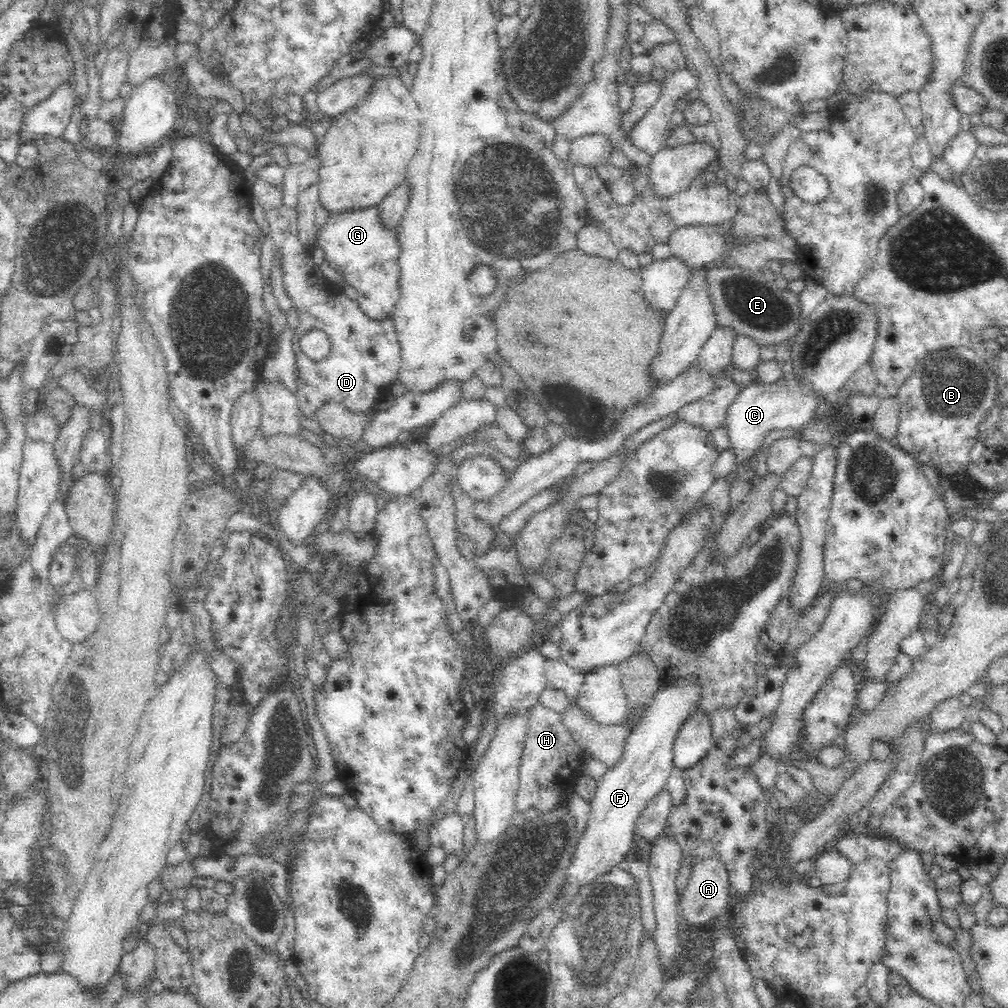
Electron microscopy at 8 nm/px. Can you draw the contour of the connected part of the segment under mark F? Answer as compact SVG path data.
M690 683L660 688L656 692L640 724L630 730L622 760L609 768L597 781L596 792L589 802L590 812L584 824L584 831L574 843L574 852L564 868L563 879L560 880L557 890L552 892L551 903L548 906L551 910L558 910L560 915L566 916L567 909L576 901L582 888L607 875L631 850L633 826L638 815L655 794L666 788L673 767L671 744L680 723L688 716L689 704L697 695L696 689L687 685Z

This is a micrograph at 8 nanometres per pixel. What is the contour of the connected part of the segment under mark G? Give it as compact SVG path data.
M377 209L330 211L326 222L315 228L313 245L324 254L323 262L356 288L358 308L374 322L388 321L399 297L398 269L395 267L398 245L393 230L384 230L378 224Z

